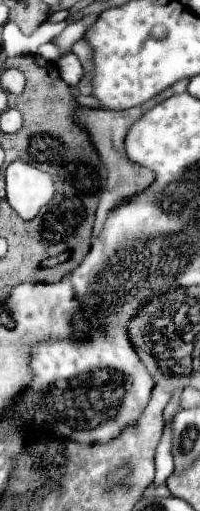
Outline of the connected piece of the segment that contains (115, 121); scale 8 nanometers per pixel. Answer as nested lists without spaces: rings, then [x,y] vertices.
[[[147,100],[145,104],[129,108],[129,110],[123,110],[123,112],[115,112],[115,110],[107,110],[107,108],[85,108],[85,106],[77,106],[71,112],[71,120],[89,134],[91,144],[95,146],[95,150],[97,150],[97,154],[99,154],[105,170],[107,170],[107,186],[101,192],[101,202],[99,202],[99,208],[97,208],[93,240],[95,240],[97,232],[101,230],[101,224],[105,222],[105,216],[107,216],[109,208],[113,208],[125,196],[133,196],[133,194],[145,190],[153,182],[153,172],[129,162],[129,158],[125,156],[125,148],[123,148],[123,140],[125,140],[125,132],[129,130],[129,124],[133,124],[141,114],[145,114],[153,106],[155,104],[151,100]]]

